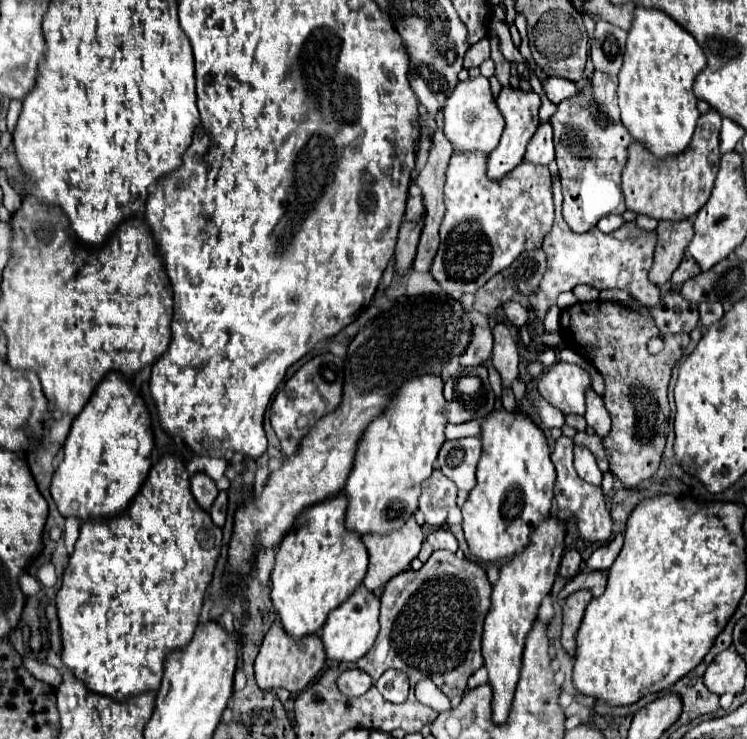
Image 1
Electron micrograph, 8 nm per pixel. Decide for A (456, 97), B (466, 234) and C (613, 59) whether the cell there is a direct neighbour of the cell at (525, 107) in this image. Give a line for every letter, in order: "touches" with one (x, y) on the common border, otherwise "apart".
A: touches (503, 127)
B: touches (504, 174)
C: apart

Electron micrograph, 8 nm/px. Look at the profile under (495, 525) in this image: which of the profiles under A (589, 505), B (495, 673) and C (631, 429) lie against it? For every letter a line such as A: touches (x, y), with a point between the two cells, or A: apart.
A: touches (555, 473)
B: touches (529, 537)
C: apart

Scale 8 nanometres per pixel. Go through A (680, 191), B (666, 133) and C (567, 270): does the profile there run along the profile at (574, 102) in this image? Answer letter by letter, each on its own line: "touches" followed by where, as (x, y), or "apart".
A: touches (620, 176)
B: touches (627, 129)
C: touches (562, 214)

